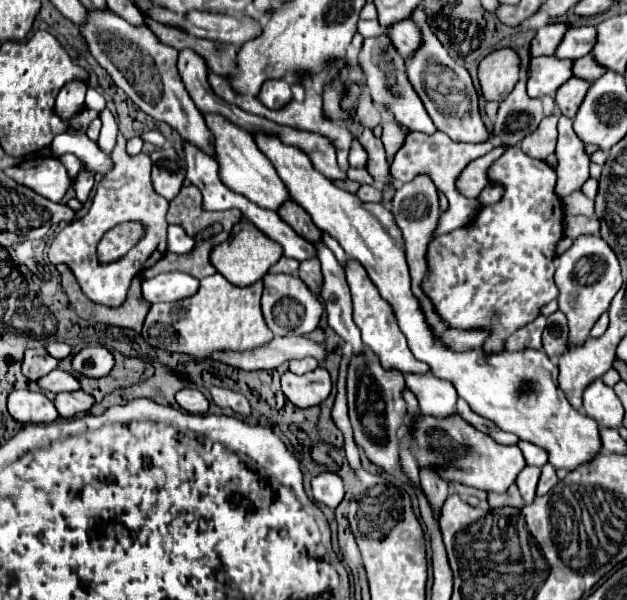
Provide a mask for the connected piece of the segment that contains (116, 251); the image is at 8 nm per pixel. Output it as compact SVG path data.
M124 222L112 228L98 244L98 258L102 262L112 262L122 258L138 240L142 238L142 226L136 222Z

